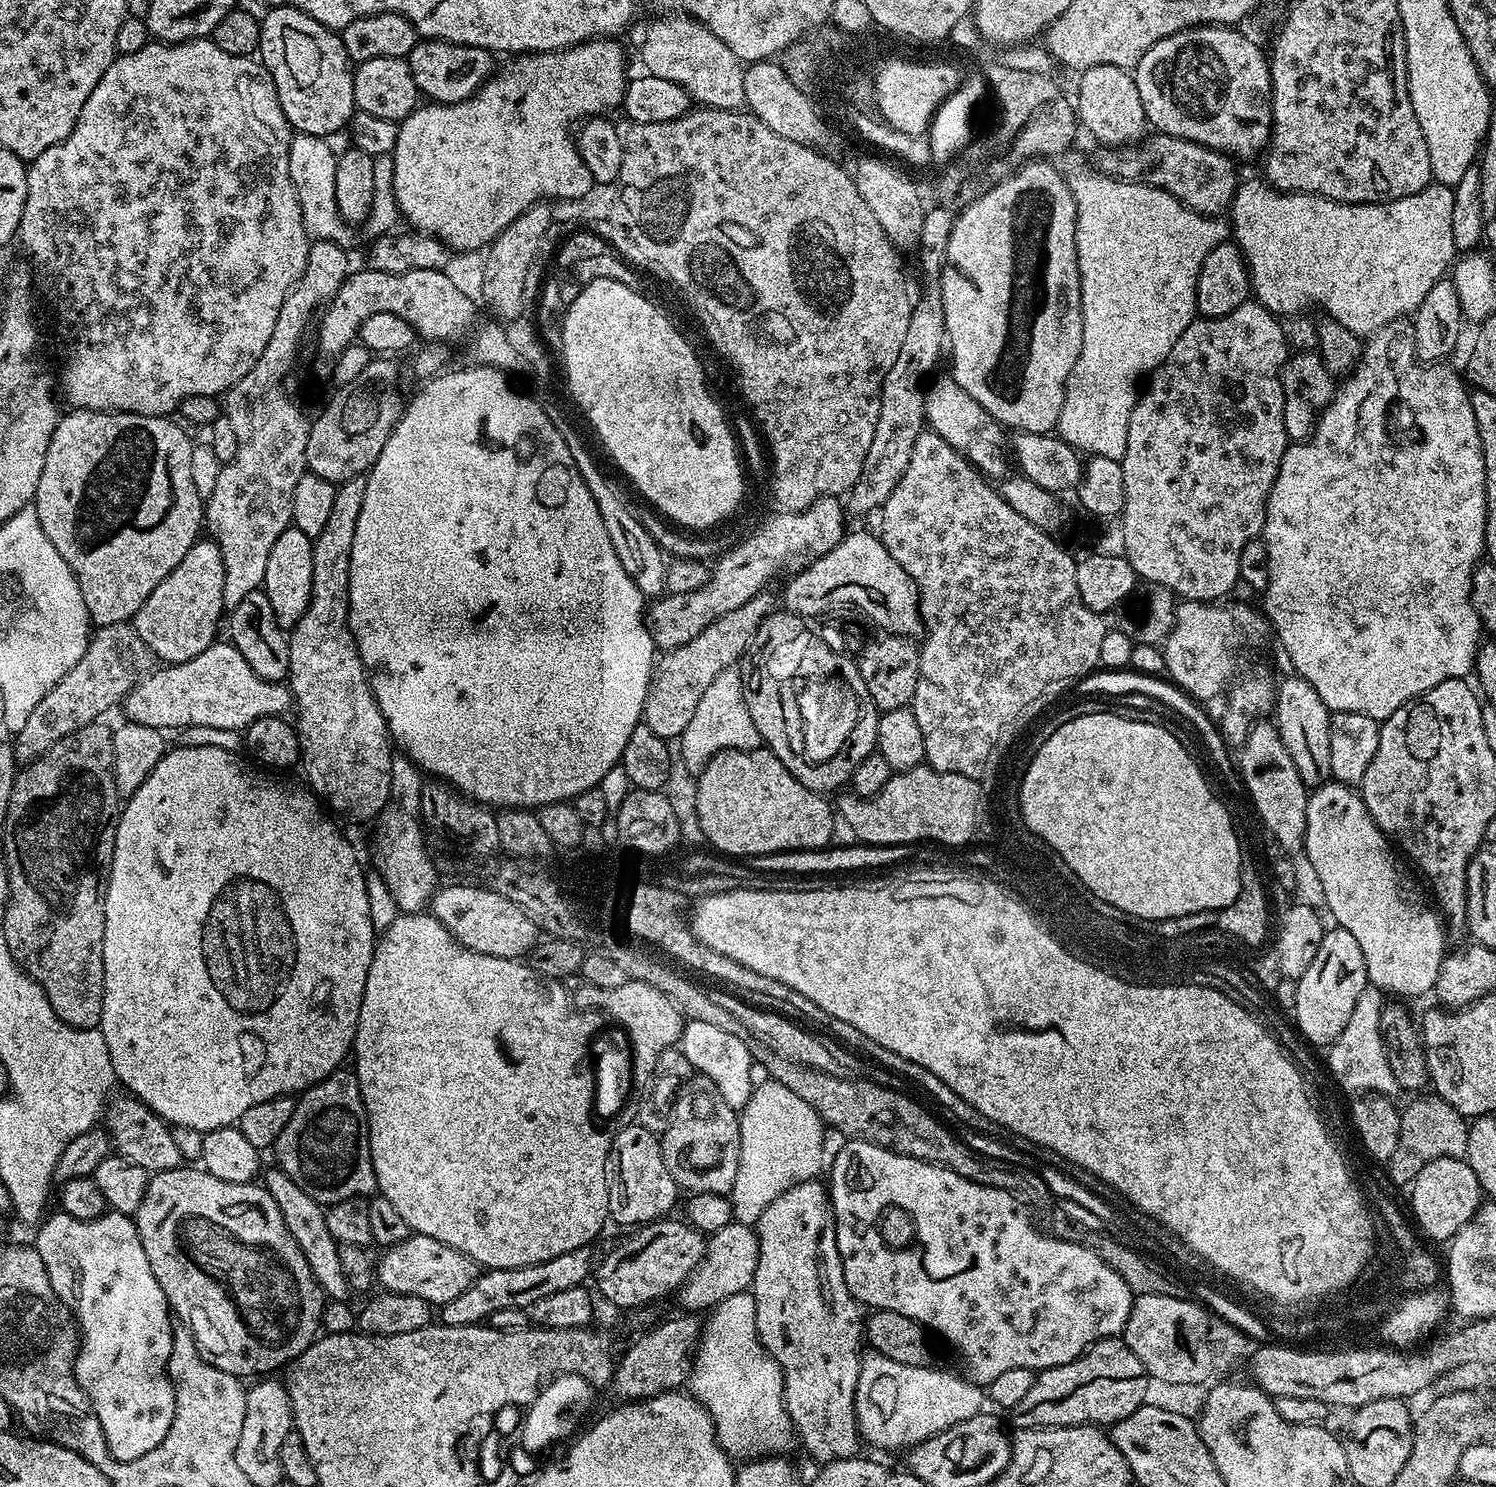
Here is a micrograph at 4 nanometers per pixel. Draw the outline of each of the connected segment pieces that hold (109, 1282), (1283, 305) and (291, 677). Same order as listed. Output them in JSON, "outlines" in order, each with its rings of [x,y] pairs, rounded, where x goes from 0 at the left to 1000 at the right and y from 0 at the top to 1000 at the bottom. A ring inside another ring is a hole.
{"outlines":[[[[72,814],[61,820],[53,820],[47,816],[37,815],[23,826],[23,839],[28,843],[36,870],[47,881],[52,894],[51,929],[59,938],[74,978],[82,983],[92,982],[100,978],[111,967],[116,956],[118,934],[111,922],[115,910],[116,885],[108,865],[106,865],[106,859],[103,859],[103,854],[100,854],[88,818]]],[[[830,120],[827,123],[826,132],[824,134],[822,141],[822,156],[826,164],[829,166],[830,171],[832,171],[832,176],[834,177],[834,188],[837,190],[836,198],[844,206],[852,210],[854,213],[865,213],[871,210],[872,209],[871,207],[880,204],[881,206],[885,207],[886,213],[894,215],[897,219],[900,219],[900,222],[912,227],[927,221],[928,220],[927,218],[930,218],[938,213],[941,214],[946,211],[948,206],[951,206],[951,200],[953,200],[956,192],[966,188],[967,184],[974,174],[975,167],[972,163],[971,151],[972,128],[969,124],[958,122],[954,126],[948,128],[948,130],[943,130],[934,134],[926,134],[924,137],[898,137],[896,134],[888,134],[886,132],[879,132],[877,129],[856,129],[848,125],[844,120],[842,121]]],[[[245,319],[237,320],[233,323],[230,323],[225,330],[225,334],[223,335],[223,341],[221,342],[221,349],[218,351],[217,356],[215,359],[213,359],[209,364],[209,372],[210,373],[210,391],[209,392],[209,401],[207,402],[207,408],[205,410],[205,413],[202,413],[202,416],[199,418],[193,428],[193,436],[194,437],[194,448],[193,449],[192,461],[195,464],[195,472],[197,474],[197,479],[198,479],[198,484],[197,489],[198,493],[201,494],[201,510],[202,512],[202,517],[206,521],[205,525],[205,529],[225,549],[231,549],[233,551],[249,551],[251,552],[252,549],[257,545],[259,539],[262,537],[262,512],[263,510],[263,498],[259,494],[259,489],[255,483],[255,477],[253,477],[253,472],[249,466],[249,458],[247,453],[244,449],[241,438],[238,436],[238,430],[235,428],[235,424],[233,423],[233,395],[234,394],[234,367],[237,367],[237,356],[239,354],[239,346],[242,343],[242,335],[245,335],[245,324]]]]}

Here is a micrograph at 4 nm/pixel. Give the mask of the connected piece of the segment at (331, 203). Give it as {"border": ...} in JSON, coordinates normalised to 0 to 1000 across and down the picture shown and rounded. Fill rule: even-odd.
{"border":[[[204,89],[196,91],[194,95],[194,120],[202,139],[202,149],[207,162],[220,161],[233,168],[235,167],[236,154],[228,147],[226,136],[223,133],[225,103],[222,102],[219,97],[221,96],[215,91],[208,91]]]}

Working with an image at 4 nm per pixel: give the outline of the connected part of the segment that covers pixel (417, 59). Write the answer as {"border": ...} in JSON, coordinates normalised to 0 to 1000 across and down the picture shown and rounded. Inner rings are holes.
{"border":[[[279,26],[277,34],[271,38],[274,50],[277,50],[277,58],[281,65],[292,70],[305,70],[313,67],[321,61],[330,50],[330,36],[324,32],[311,30],[301,30],[297,27]]]}

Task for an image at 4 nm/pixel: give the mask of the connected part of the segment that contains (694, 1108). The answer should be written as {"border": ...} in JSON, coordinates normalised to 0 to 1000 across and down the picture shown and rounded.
{"border":[[[455,731],[453,734],[449,741],[449,754],[441,765],[443,781],[445,781],[445,787],[448,787],[448,792],[451,792],[453,800],[461,799],[459,801],[463,803],[474,802],[487,804],[491,798],[491,792],[493,790],[495,752],[493,746],[487,743],[479,734],[471,732]]]}

